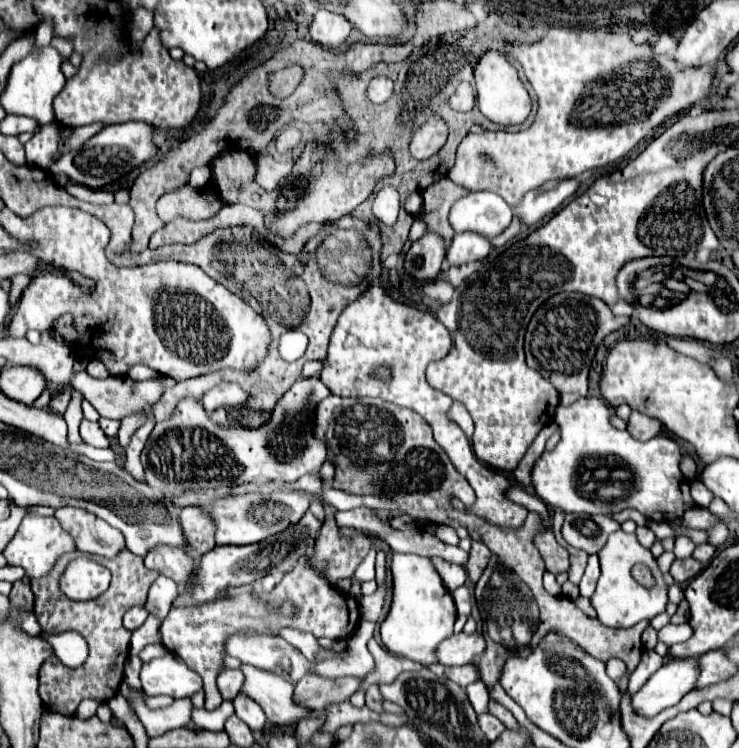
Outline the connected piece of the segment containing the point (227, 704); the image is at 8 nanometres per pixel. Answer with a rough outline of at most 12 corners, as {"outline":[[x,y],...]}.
{"outline":[[233,702],[213,711],[193,709],[191,720],[204,730],[224,730]]}

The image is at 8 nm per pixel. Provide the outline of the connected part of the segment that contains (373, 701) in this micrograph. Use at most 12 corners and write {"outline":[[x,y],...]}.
{"outline":[[377,685],[367,689],[367,707],[383,711],[381,693]]}

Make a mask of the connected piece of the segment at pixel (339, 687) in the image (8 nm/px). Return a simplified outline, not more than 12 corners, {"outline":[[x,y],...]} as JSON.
{"outline":[[307,673],[295,683],[295,703],[323,709],[347,701],[363,679]]}

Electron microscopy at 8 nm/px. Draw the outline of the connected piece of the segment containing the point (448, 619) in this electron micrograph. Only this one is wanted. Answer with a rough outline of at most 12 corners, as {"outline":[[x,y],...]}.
{"outline":[[393,553],[383,645],[425,667],[457,609],[431,559]]}

